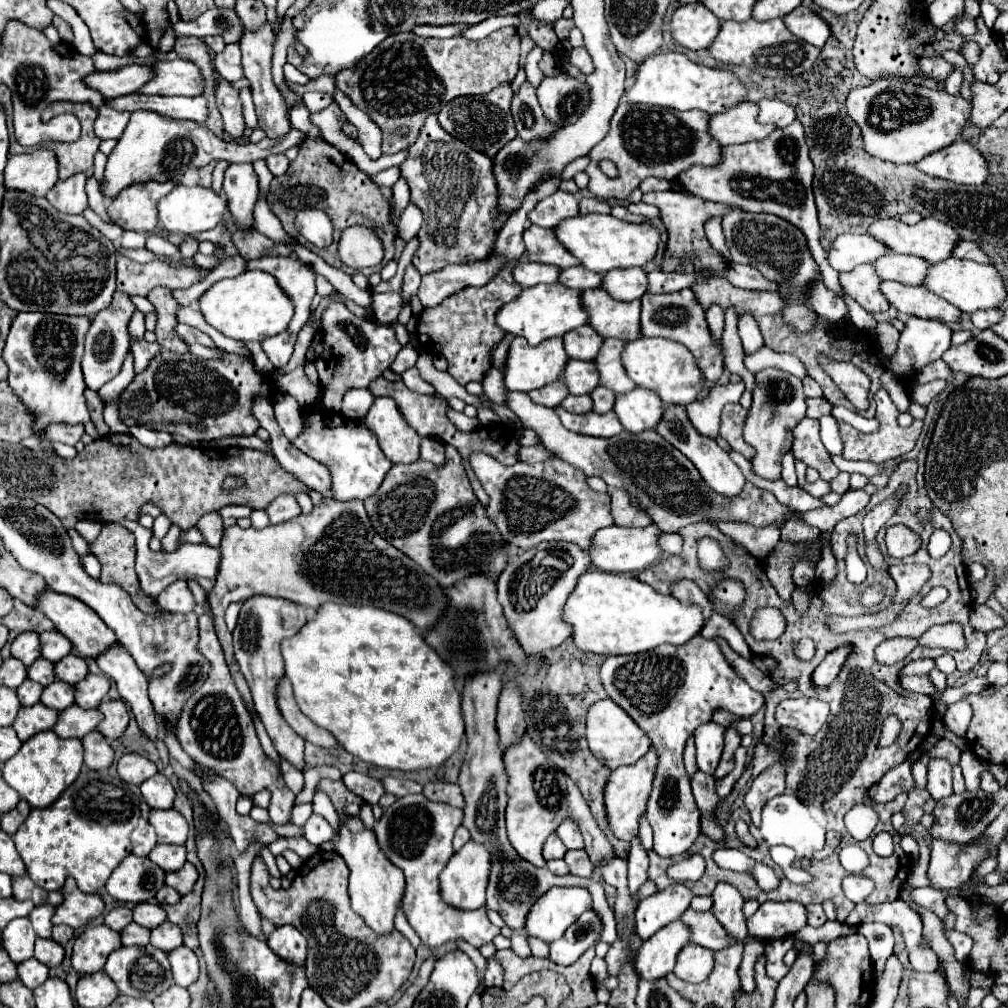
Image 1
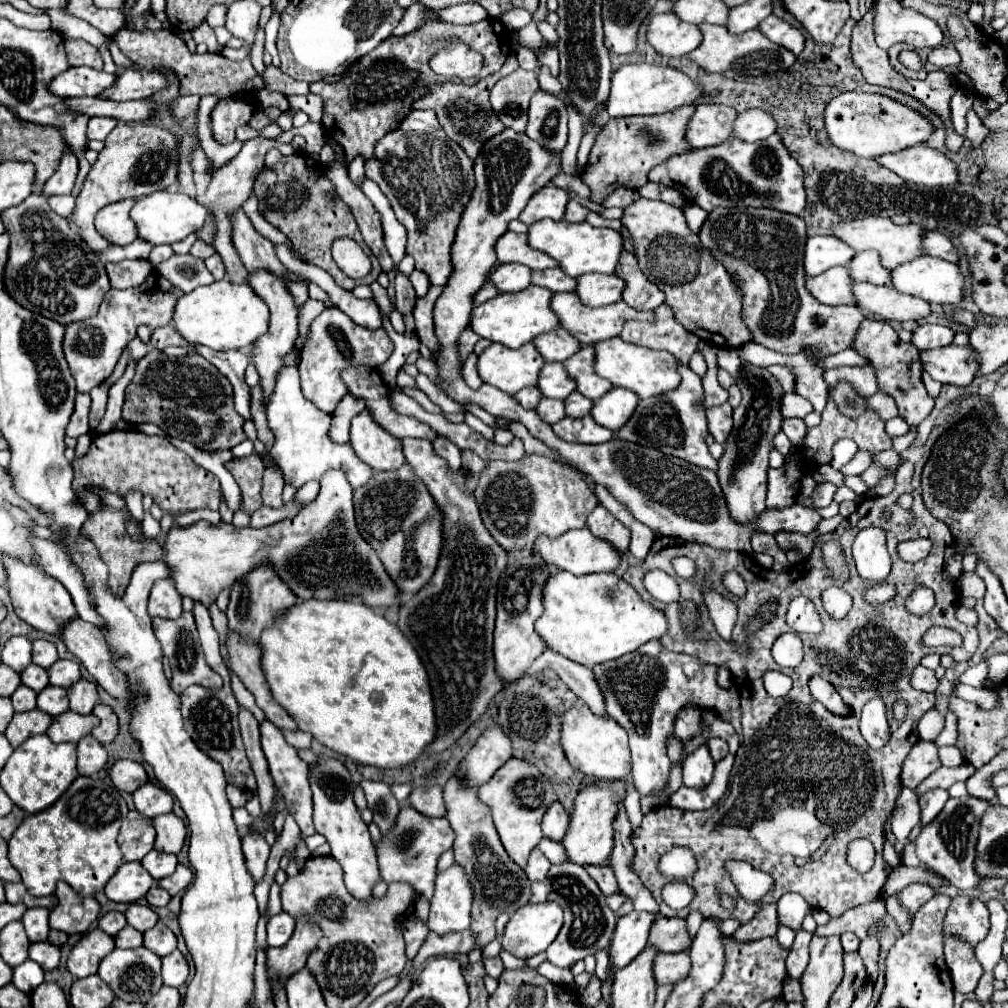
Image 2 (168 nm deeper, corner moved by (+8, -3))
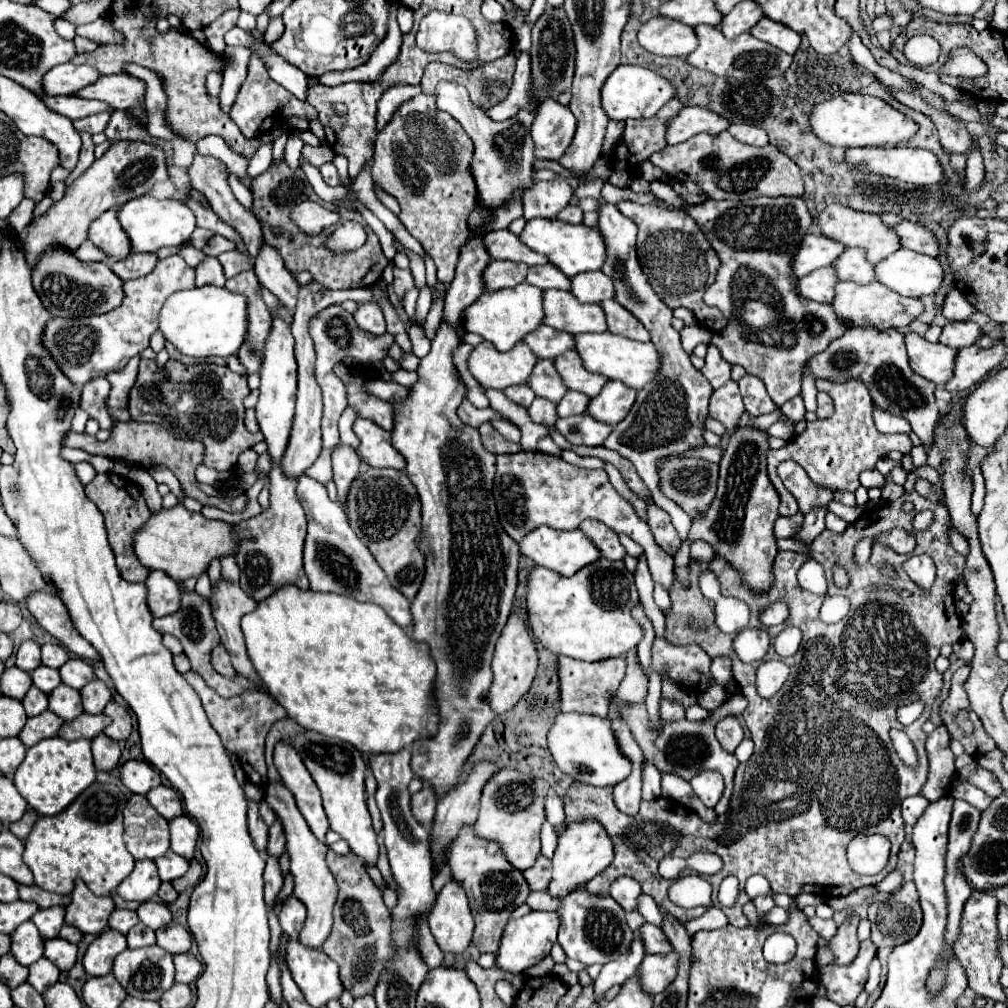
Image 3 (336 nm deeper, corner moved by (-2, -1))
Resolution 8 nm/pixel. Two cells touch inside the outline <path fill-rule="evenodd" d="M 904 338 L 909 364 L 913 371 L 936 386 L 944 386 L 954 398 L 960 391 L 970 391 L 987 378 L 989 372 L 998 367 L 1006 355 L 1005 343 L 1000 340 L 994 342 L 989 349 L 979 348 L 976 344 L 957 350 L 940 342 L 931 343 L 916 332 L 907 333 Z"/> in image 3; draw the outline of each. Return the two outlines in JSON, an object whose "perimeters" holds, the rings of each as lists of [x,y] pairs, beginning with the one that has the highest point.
{"perimeters":[[[[916,332],[904,335],[910,366],[917,375],[944,386],[952,379],[957,349],[943,343],[931,343]]],[[[997,340],[989,349],[971,345],[957,350],[952,379],[945,383],[945,390],[957,397],[960,391],[970,391],[998,367],[1006,355],[1005,343]]]]}

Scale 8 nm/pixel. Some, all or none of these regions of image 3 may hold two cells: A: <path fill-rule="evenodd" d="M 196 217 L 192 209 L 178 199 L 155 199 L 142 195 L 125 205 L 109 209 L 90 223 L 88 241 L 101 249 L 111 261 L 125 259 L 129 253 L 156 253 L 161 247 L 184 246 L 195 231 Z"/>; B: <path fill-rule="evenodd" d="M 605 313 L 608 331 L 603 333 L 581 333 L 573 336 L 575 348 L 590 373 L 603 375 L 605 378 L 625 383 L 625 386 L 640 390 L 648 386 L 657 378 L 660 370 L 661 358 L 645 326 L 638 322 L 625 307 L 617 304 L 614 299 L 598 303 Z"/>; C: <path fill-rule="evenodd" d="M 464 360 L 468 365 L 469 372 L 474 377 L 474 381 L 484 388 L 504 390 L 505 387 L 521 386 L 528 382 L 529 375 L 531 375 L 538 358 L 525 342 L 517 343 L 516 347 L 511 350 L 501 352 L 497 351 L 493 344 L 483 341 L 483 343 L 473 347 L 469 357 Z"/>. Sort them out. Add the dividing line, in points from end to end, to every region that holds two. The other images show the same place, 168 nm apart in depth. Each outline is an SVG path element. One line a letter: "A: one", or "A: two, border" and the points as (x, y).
A: two, border (118, 208), (116, 219), (128, 238), (132, 252)
B: two, border (608, 331), (622, 334), (634, 340), (649, 342)
C: one

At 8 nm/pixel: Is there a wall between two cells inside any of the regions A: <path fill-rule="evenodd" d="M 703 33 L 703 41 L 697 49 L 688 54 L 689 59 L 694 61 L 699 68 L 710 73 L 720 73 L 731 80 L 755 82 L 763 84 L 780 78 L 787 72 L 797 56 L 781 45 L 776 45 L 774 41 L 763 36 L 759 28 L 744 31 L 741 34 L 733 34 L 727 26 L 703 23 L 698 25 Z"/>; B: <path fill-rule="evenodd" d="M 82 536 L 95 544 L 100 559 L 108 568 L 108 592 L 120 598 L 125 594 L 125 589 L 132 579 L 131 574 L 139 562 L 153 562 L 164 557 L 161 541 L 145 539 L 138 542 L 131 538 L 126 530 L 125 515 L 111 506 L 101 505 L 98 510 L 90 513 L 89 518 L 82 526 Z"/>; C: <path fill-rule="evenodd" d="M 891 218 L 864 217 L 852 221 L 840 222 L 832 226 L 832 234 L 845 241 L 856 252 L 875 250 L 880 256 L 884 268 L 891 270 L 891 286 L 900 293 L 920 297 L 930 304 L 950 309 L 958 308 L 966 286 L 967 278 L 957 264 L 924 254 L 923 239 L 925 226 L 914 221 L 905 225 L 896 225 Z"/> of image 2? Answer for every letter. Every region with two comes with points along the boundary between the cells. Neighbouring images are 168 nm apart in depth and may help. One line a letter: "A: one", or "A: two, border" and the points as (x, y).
A: one
B: one
C: two, border (923, 255), (898, 264), (891, 270)

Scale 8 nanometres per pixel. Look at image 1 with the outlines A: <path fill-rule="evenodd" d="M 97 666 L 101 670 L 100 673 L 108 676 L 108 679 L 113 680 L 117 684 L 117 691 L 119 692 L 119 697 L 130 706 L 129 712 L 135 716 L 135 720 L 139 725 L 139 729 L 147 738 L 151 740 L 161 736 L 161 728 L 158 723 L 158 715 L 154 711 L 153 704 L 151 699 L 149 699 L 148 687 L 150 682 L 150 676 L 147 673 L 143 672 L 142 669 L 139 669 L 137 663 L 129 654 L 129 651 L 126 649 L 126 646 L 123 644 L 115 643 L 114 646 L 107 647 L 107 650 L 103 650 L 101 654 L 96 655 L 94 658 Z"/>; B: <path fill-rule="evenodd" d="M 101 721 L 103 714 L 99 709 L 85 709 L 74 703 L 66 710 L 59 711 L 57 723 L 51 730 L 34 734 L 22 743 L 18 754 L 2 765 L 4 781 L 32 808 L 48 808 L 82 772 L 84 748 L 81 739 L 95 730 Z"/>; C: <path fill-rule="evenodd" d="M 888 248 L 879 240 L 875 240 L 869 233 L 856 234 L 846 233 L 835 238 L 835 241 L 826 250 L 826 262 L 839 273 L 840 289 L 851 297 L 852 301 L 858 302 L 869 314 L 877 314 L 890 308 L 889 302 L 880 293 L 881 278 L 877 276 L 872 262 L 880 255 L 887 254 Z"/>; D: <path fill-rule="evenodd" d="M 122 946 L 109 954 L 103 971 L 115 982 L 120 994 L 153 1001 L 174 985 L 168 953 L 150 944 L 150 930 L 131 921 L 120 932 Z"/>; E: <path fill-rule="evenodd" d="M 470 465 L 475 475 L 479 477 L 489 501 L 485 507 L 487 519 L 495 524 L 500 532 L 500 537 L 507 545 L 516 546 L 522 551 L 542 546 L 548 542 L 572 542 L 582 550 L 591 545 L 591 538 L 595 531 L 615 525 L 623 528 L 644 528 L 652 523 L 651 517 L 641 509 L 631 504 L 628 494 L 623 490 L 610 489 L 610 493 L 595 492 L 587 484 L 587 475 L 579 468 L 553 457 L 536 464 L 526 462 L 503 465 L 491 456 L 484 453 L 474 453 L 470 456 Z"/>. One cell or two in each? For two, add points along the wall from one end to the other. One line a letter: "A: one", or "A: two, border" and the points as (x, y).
A: one
B: two, border (52, 728), (60, 737), (76, 737), (80, 739)
C: two, border (871, 263), (862, 263), (853, 269), (839, 273)
D: two, border (149, 944), (135, 945), (122, 946)
E: two, border (610, 493), (610, 515), (611, 521), (614, 524)

